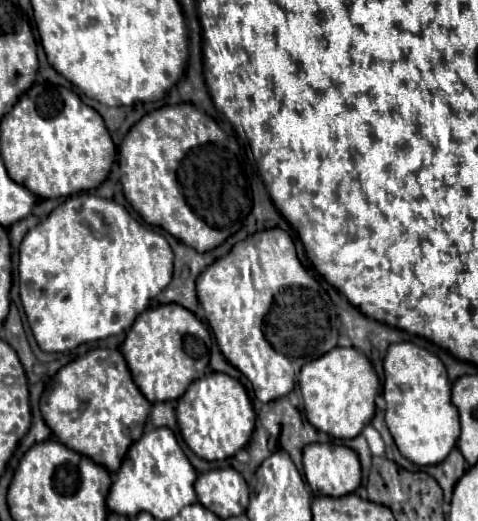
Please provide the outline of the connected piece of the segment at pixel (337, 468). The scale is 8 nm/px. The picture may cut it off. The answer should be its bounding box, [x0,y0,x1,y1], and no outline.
[303,443,361,497]

